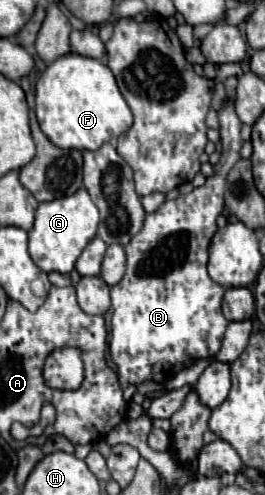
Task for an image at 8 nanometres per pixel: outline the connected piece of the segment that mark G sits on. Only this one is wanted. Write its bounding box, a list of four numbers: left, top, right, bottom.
[28,188,98,274]

